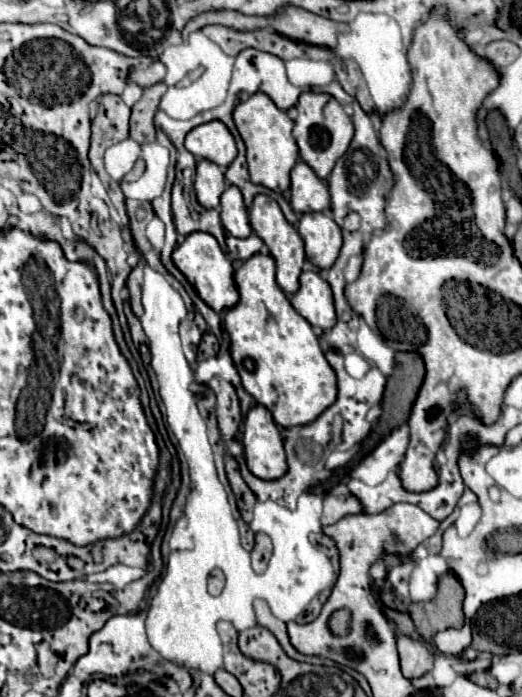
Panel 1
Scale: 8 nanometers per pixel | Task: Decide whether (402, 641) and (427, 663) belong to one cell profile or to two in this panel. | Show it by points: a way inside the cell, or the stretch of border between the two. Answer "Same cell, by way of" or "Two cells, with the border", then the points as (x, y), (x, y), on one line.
Same cell, by way of (418, 650)

